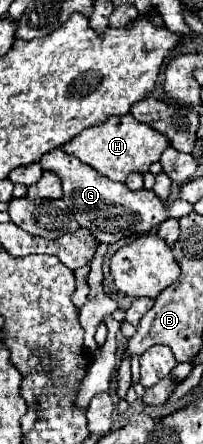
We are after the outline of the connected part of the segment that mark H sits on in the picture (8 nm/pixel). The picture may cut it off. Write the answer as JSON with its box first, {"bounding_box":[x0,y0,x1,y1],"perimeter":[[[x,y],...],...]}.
{"bounding_box":[63,115,169,181],"perimeter":[[[133,115],[123,117],[107,117],[103,123],[93,125],[85,131],[81,131],[77,137],[73,137],[67,145],[63,145],[63,151],[69,155],[75,155],[83,163],[89,163],[99,173],[113,181],[125,181],[129,173],[145,173],[149,171],[149,165],[153,161],[159,161],[161,153],[169,147],[169,141],[159,131],[147,127],[145,123],[139,123]]]}

